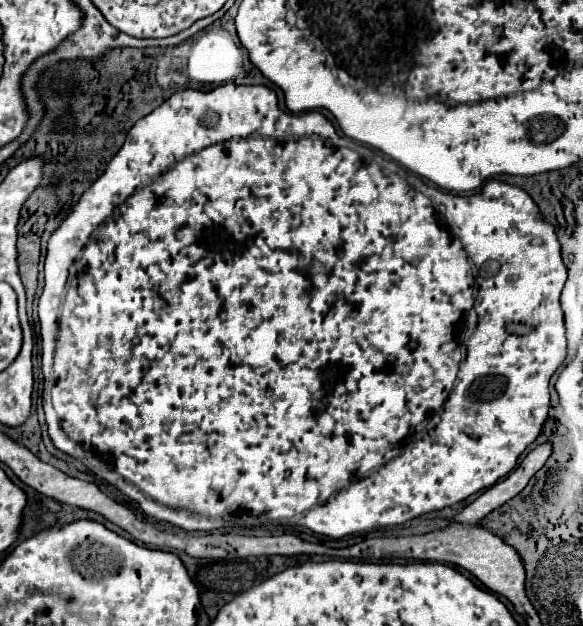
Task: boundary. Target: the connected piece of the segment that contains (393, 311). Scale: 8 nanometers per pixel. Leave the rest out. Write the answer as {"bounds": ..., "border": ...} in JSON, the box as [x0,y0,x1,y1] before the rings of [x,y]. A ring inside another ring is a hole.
{"bounds":[37,84,567,539],"border":[[[223,84],[223,86],[217,86],[217,88],[213,88],[213,90],[209,90],[209,92],[201,92],[201,90],[191,90],[191,88],[189,88],[189,90],[181,90],[181,92],[175,92],[175,94],[173,94],[173,96],[171,96],[171,98],[169,98],[169,100],[165,100],[165,102],[163,102],[163,104],[161,104],[161,106],[159,106],[159,108],[157,108],[157,110],[153,110],[153,112],[151,112],[151,114],[149,114],[149,116],[145,116],[145,118],[141,118],[141,120],[139,120],[139,122],[137,122],[137,124],[135,124],[135,126],[133,126],[133,128],[131,128],[131,130],[129,130],[129,134],[127,134],[127,138],[125,138],[125,144],[123,144],[123,146],[121,146],[121,150],[119,150],[119,152],[117,152],[117,154],[115,154],[115,156],[113,156],[113,160],[111,160],[111,162],[109,162],[109,164],[107,164],[107,170],[105,170],[105,172],[103,172],[103,174],[101,174],[101,176],[99,176],[99,178],[97,178],[97,180],[95,180],[95,182],[93,182],[93,186],[91,186],[91,188],[89,188],[89,190],[87,190],[87,192],[85,192],[85,194],[83,194],[83,196],[81,196],[81,198],[79,198],[79,202],[77,202],[77,204],[75,204],[75,206],[73,206],[73,210],[71,210],[71,212],[69,212],[69,216],[67,216],[67,218],[65,218],[65,220],[63,220],[63,222],[61,222],[61,226],[59,226],[59,228],[63,228],[63,230],[65,230],[65,232],[59,232],[59,238],[57,238],[57,230],[55,230],[55,232],[53,232],[53,234],[51,234],[51,238],[49,238],[49,244],[47,244],[47,256],[45,256],[45,263],[44,263],[44,286],[43,286],[43,294],[41,294],[41,296],[40,296],[40,298],[39,298],[39,301],[38,301],[38,308],[37,308],[37,312],[38,312],[38,317],[39,317],[39,323],[40,323],[40,335],[41,335],[41,341],[42,341],[42,342],[41,342],[41,344],[42,344],[42,355],[41,355],[41,369],[42,369],[42,374],[43,374],[43,377],[44,377],[44,382],[43,382],[43,385],[44,385],[44,388],[43,388],[43,392],[42,392],[42,395],[41,395],[41,397],[42,397],[42,401],[43,401],[43,402],[42,402],[42,404],[43,404],[43,408],[44,408],[44,412],[45,412],[45,418],[46,418],[46,422],[47,422],[47,426],[48,426],[48,434],[49,434],[49,438],[51,438],[51,440],[53,440],[53,444],[55,444],[55,446],[57,446],[57,448],[59,448],[59,450],[61,450],[61,452],[65,452],[65,454],[69,454],[69,456],[73,456],[73,458],[76,458],[76,459],[79,459],[79,460],[82,460],[82,459],[83,459],[83,457],[86,457],[86,452],[89,452],[89,456],[93,456],[93,460],[101,460],[101,464],[105,464],[105,468],[109,468],[109,472],[111,472],[111,476],[109,476],[109,477],[106,477],[106,478],[107,478],[107,479],[106,479],[106,480],[107,480],[107,481],[108,481],[108,483],[110,483],[110,484],[112,484],[112,485],[114,485],[114,486],[115,486],[115,487],[116,487],[116,488],[117,488],[117,489],[118,489],[118,490],[119,490],[119,491],[120,491],[120,492],[121,492],[121,493],[122,493],[122,494],[127,494],[127,496],[129,496],[129,498],[131,498],[131,500],[135,500],[135,502],[139,502],[139,506],[141,506],[141,508],[143,508],[143,512],[145,512],[145,514],[149,514],[149,516],[151,516],[151,518],[155,518],[155,520],[163,520],[163,522],[169,522],[169,524],[173,524],[173,526],[179,526],[179,528],[181,528],[181,529],[183,529],[183,530],[185,530],[185,531],[193,531],[193,532],[197,532],[197,531],[213,531],[213,530],[216,530],[216,529],[220,529],[220,528],[223,528],[223,527],[224,527],[224,526],[225,526],[225,520],[226,520],[226,526],[229,526],[229,525],[233,525],[233,524],[234,524],[234,525],[236,525],[236,524],[240,524],[240,523],[241,523],[241,522],[242,522],[242,523],[243,523],[243,525],[244,525],[244,524],[245,524],[245,526],[251,526],[251,527],[258,527],[258,526],[264,526],[264,525],[267,525],[267,524],[273,524],[273,525],[288,525],[288,526],[302,526],[302,527],[306,527],[306,528],[309,528],[309,530],[313,530],[313,533],[314,533],[314,534],[317,534],[317,535],[320,535],[320,536],[325,536],[325,537],[328,537],[328,538],[330,538],[330,539],[342,539],[342,538],[343,538],[343,537],[347,537],[347,536],[350,536],[350,535],[354,535],[354,534],[360,534],[360,533],[366,533],[366,532],[369,532],[369,531],[371,531],[371,530],[373,530],[373,529],[375,529],[375,528],[385,528],[385,527],[389,527],[389,526],[395,526],[395,525],[402,525],[402,524],[403,524],[403,522],[407,522],[407,520],[411,520],[411,518],[417,518],[417,516],[421,516],[421,514],[427,514],[427,512],[433,512],[433,510],[441,510],[441,508],[447,508],[447,506],[451,506],[451,504],[457,504],[457,502],[461,502],[461,500],[465,500],[465,498],[467,498],[467,496],[471,496],[471,494],[475,494],[475,492],[479,492],[479,490],[483,490],[483,488],[489,488],[489,486],[493,486],[493,484],[495,484],[495,482],[497,482],[497,480],[499,480],[499,478],[503,478],[503,476],[507,476],[507,474],[509,474],[509,472],[511,472],[511,470],[513,470],[513,468],[515,468],[515,464],[517,464],[517,458],[519,458],[519,456],[521,456],[521,452],[523,452],[523,450],[525,450],[525,448],[527,448],[527,446],[529,446],[529,444],[531,444],[531,442],[533,442],[533,440],[535,440],[535,438],[537,438],[537,436],[539,436],[539,432],[541,432],[541,426],[543,426],[543,422],[545,422],[545,420],[547,420],[547,412],[549,412],[549,380],[551,380],[551,376],[553,376],[553,372],[555,372],[555,370],[557,370],[557,368],[559,368],[559,366],[561,366],[561,364],[563,364],[563,360],[565,360],[565,358],[567,358],[567,340],[565,340],[565,324],[563,324],[563,310],[561,310],[561,304],[559,304],[559,296],[561,296],[561,290],[563,290],[563,286],[565,286],[565,280],[567,280],[567,268],[565,268],[565,264],[563,264],[563,258],[561,258],[561,246],[559,246],[559,240],[557,240],[557,234],[555,234],[555,228],[553,228],[553,226],[551,226],[551,224],[547,224],[547,222],[545,222],[545,220],[541,220],[541,214],[539,214],[539,208],[537,208],[537,204],[535,204],[535,202],[533,202],[533,200],[531,200],[531,196],[529,196],[529,194],[527,194],[527,192],[525,192],[525,190],[521,190],[521,188],[517,188],[517,186],[509,186],[509,184],[505,184],[505,182],[499,182],[499,180],[489,180],[489,182],[487,182],[487,184],[485,184],[485,186],[483,186],[483,190],[479,190],[479,192],[475,192],[475,194],[471,194],[471,196],[457,196],[457,194],[449,194],[449,192],[441,192],[441,190],[437,190],[437,188],[435,188],[435,198],[433,198],[433,196],[431,196],[431,194],[427,194],[427,196],[429,196],[429,198],[427,198],[427,196],[425,196],[425,194],[421,194],[421,190],[417,190],[417,188],[415,188],[415,186],[411,186],[411,184],[409,184],[409,182],[407,182],[407,180],[405,180],[405,178],[401,178],[401,176],[399,176],[399,174],[397,174],[397,172],[393,172],[393,170],[391,170],[391,162],[385,162],[385,160],[381,160],[381,158],[375,158],[375,160],[371,160],[371,162],[367,162],[367,160],[365,160],[365,158],[363,158],[363,156],[361,156],[361,154],[359,154],[359,152],[357,152],[357,150],[355,150],[355,148],[349,148],[349,146],[339,146],[339,148],[335,148],[335,150],[331,150],[331,148],[325,148],[325,142],[323,142],[323,140],[319,140],[319,136],[337,136],[337,132],[335,132],[335,126],[333,126],[333,124],[331,124],[331,122],[329,122],[329,120],[327,120],[327,118],[325,118],[325,116],[323,116],[323,114],[321,114],[321,112],[307,112],[307,114],[299,114],[299,116],[295,116],[295,114],[287,114],[287,112],[281,112],[281,108],[279,108],[279,106],[277,106],[277,96],[275,96],[275,92],[273,92],[273,90],[271,90],[271,88],[267,88],[267,86],[237,86],[237,84]],[[125,264],[129,264],[129,266],[133,266],[133,270],[131,270],[131,272],[127,272],[127,274],[125,274]],[[473,264],[474,264],[474,265],[475,265],[475,266],[477,266],[477,268],[479,268],[479,278],[477,278],[477,284],[479,284],[479,294],[478,294],[478,286],[477,286],[477,285],[475,285],[475,286],[474,286],[474,291],[473,291]],[[473,304],[475,304],[475,312],[477,312],[477,316],[479,316],[479,322],[477,322],[477,328],[475,328],[475,332],[473,332],[473,336],[471,336],[471,338],[469,338],[469,342],[467,342],[467,340],[465,340],[465,324],[467,324],[467,312],[469,312],[469,310],[471,310],[471,308],[473,308]],[[99,402],[103,402],[103,408],[99,408],[99,406],[97,406],[97,404],[99,404]]]}

